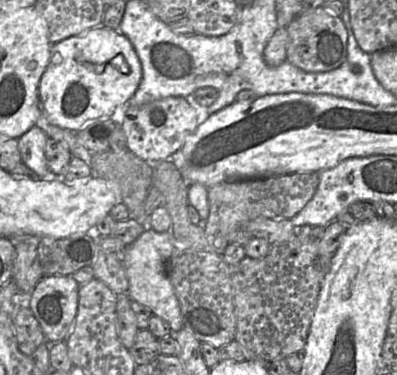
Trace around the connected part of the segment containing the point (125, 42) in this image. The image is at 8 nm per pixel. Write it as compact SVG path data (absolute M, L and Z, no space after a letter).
M100 25L52 45L50 62L39 82L39 103L53 125L78 132L98 118L110 118L118 106L128 105L141 78L141 62L129 39L118 29Z

